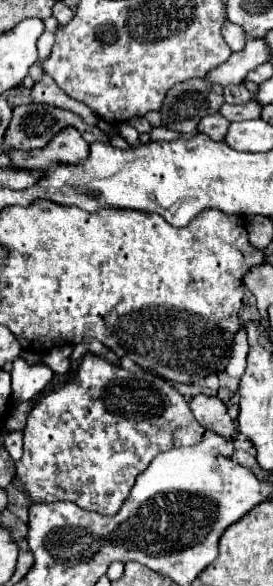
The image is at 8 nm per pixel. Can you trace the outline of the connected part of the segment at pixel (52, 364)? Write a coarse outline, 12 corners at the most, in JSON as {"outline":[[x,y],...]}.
{"outline":[[72,346],[54,348],[44,364],[54,374],[70,370]]}

